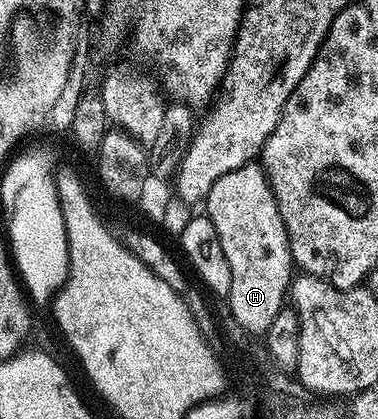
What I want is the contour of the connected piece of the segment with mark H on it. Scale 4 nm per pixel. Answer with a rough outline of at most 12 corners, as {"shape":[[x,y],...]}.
{"shape":[[252,162],[213,182],[205,214],[229,262],[229,310],[273,326],[291,243]]}

